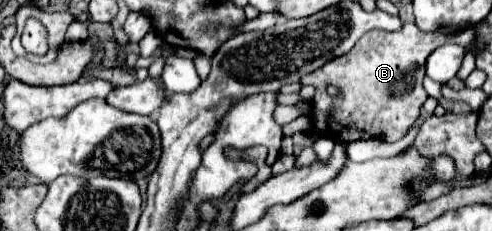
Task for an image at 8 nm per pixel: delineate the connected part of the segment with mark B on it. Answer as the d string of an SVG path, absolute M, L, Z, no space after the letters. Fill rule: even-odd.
M403 23L403 27L399 31L369 31L365 33L349 53L339 55L331 61L327 61L323 67L319 67L317 71L309 73L305 79L301 79L303 85L315 85L317 93L313 99L313 125L315 129L323 135L323 137L333 137L335 141L357 141L357 139L373 139L379 135L385 135L385 139L389 143L399 141L401 137L405 137L405 133L409 131L409 127L417 121L421 105L425 103L425 99L429 97L423 89L423 77L425 77L425 57L429 57L429 53L445 43L459 43L459 45L471 45L475 41L475 27L471 29L463 29L459 33L451 33L451 35L439 35L437 31L433 33L425 33L421 31L415 23ZM327 85L337 85L341 87L343 95L341 99L331 99L325 89Z

